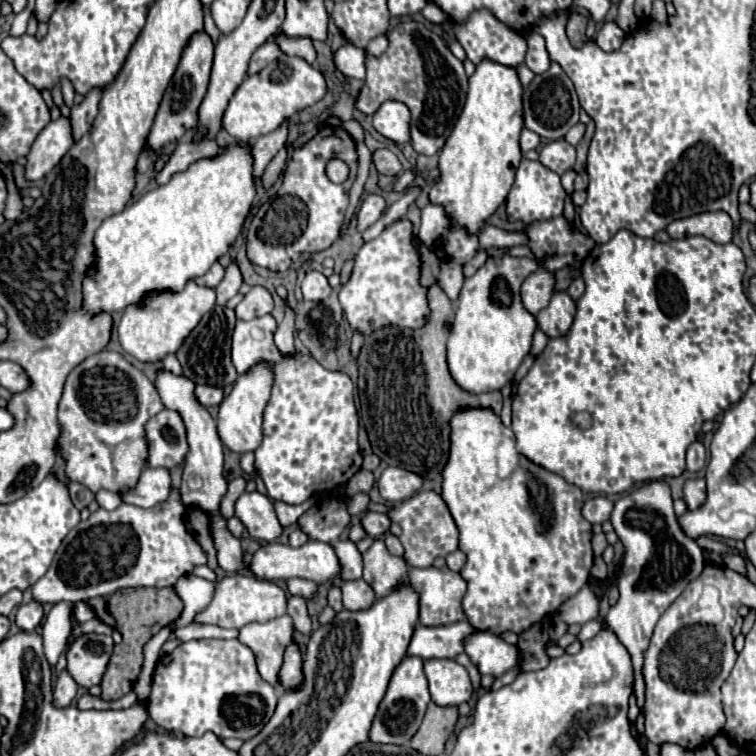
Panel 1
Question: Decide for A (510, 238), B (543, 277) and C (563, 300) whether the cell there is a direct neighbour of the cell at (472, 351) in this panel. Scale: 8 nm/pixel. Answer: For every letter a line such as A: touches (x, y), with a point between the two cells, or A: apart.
A: touches (478, 268)
B: touches (520, 293)
C: touches (536, 321)

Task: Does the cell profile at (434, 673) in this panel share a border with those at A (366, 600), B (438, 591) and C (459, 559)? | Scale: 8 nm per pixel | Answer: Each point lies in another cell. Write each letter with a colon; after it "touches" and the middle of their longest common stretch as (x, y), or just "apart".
A: apart
B: apart
C: apart

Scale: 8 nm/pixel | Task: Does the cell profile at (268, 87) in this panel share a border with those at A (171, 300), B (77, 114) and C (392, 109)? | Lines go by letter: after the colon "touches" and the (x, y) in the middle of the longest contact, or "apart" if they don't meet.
A: apart
B: apart
C: apart

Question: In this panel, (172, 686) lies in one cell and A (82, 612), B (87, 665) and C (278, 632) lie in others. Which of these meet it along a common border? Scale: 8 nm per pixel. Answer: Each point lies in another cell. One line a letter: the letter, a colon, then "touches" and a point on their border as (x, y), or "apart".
A: apart
B: apart
C: touches (255, 662)

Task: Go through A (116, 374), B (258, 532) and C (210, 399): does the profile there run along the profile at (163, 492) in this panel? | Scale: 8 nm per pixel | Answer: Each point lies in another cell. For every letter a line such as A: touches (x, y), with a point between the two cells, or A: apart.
A: touches (136, 482)
B: apart
C: apart

